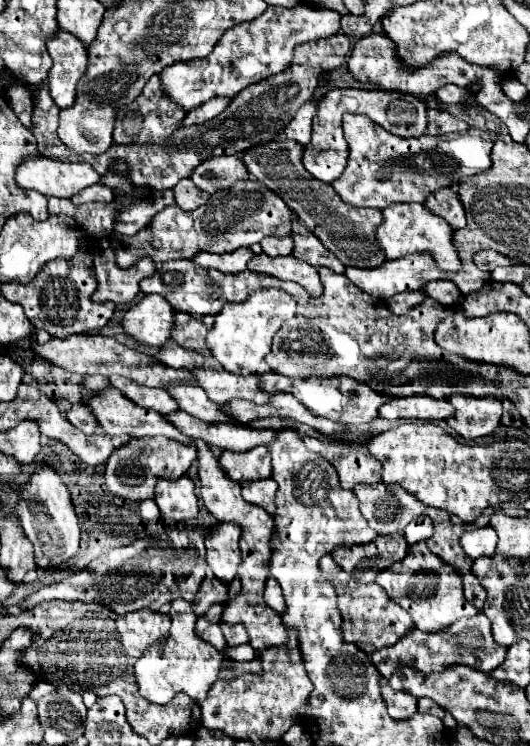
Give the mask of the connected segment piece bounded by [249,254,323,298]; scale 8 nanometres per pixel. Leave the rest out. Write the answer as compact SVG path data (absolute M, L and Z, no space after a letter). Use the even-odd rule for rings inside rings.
M259 254L249 262L249 270L251 272L261 272L261 274L269 274L275 276L279 280L291 280L297 282L299 286L303 286L309 296L317 298L323 292L321 280L317 276L317 270L313 266L309 266L303 260L297 260L293 256L281 256L281 258L269 258L267 254Z

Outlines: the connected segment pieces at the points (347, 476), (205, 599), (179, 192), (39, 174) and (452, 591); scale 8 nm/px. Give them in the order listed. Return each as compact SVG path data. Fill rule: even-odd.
M305 436L303 442L309 450L321 454L335 466L341 488L353 490L355 484L381 482L381 464L377 464L377 460L373 460L373 456L365 452L361 438L357 440L357 444L325 444L317 438Z
M205 578L199 592L197 592L197 600L193 604L193 610L197 616L203 616L209 606L227 600L227 586L223 582L219 582L217 578Z
M191 178L181 180L181 182L173 188L173 192L175 192L177 206L183 208L183 210L187 210L187 212L191 212L191 210L207 204L207 200L209 200L209 194L207 194L207 192L201 192L201 190L193 184Z
M31 156L17 168L15 180L21 188L37 190L45 196L71 198L95 184L99 174L89 164L67 164L45 156Z
M443 562L443 570L439 570L439 572L435 572L433 574L433 588L429 590L421 590L421 592L415 592L415 590L407 590L407 594L405 596L391 596L401 608L405 608L409 614L411 614L411 618L413 618L413 622L415 622L415 626L419 628L419 630L423 630L423 632L441 632L441 630L445 630L447 626L451 626L453 622L457 622L459 618L463 618L463 616L475 616L479 610L463 596L463 584L461 584L461 576L459 576L459 572L455 570L455 568L447 568L445 566L445 562Z

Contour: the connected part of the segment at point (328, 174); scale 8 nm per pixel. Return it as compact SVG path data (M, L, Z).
M333 88L321 98L317 116L313 120L313 138L311 138L311 144L305 146L303 164L317 180L325 184L331 184L333 180L337 180L337 176L341 176L349 156L347 144L343 140L343 128L341 128L343 112L363 114L395 136L419 138L427 132L425 110L427 108L419 98L411 94L403 94L403 92L369 92L369 90L357 90L357 88Z

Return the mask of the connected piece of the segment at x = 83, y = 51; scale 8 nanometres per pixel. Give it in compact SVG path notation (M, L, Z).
M57 30L47 40L53 68L49 70L47 86L59 108L69 108L75 102L75 86L87 70L87 46L71 32Z

